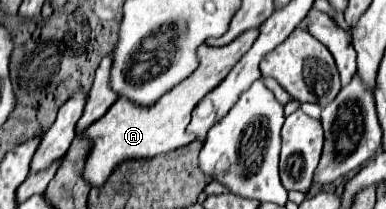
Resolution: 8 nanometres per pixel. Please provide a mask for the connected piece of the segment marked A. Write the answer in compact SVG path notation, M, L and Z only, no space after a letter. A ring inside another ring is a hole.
M251 29L251 31L241 33L235 41L231 41L229 45L223 45L223 47L201 45L199 47L201 63L195 69L195 73L191 73L187 79L183 79L179 85L175 85L161 99L157 99L157 103L153 103L149 107L135 105L127 97L119 97L117 103L85 131L85 135L93 139L93 149L87 157L83 177L91 185L103 185L103 181L107 181L109 173L115 169L115 165L119 165L119 161L127 161L131 157L145 157L145 159L155 157L155 155L175 151L175 149L195 141L195 135L187 133L187 125L191 121L191 111L209 91L213 91L225 79L225 75L231 71L231 67L243 57L243 53L249 51L249 47L255 43L257 37L259 37L259 29Z

